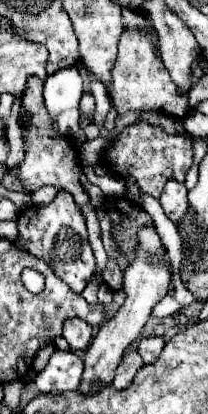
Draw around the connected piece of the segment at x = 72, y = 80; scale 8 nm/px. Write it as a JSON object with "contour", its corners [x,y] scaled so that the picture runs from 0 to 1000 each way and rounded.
{"contour":[[[317,162],[231,181],[212,200],[212,249],[288,321],[375,331],[375,249],[394,234],[394,181],[375,162]]]}

